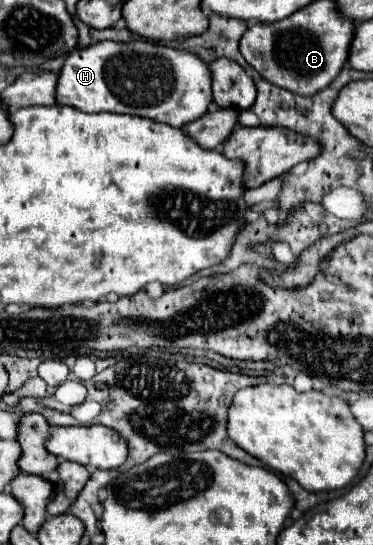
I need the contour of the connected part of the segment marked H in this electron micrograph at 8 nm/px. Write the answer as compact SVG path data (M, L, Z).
M98 42L74 50L60 72L56 102L82 112L116 112L150 118L174 128L198 120L214 104L212 76L206 62L194 52L178 50L160 42Z

